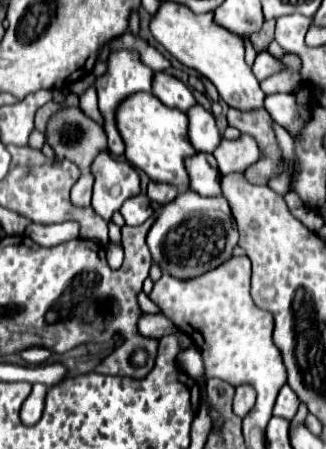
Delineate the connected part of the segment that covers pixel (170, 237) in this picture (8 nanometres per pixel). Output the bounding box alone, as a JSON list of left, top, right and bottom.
[149,189,239,281]

